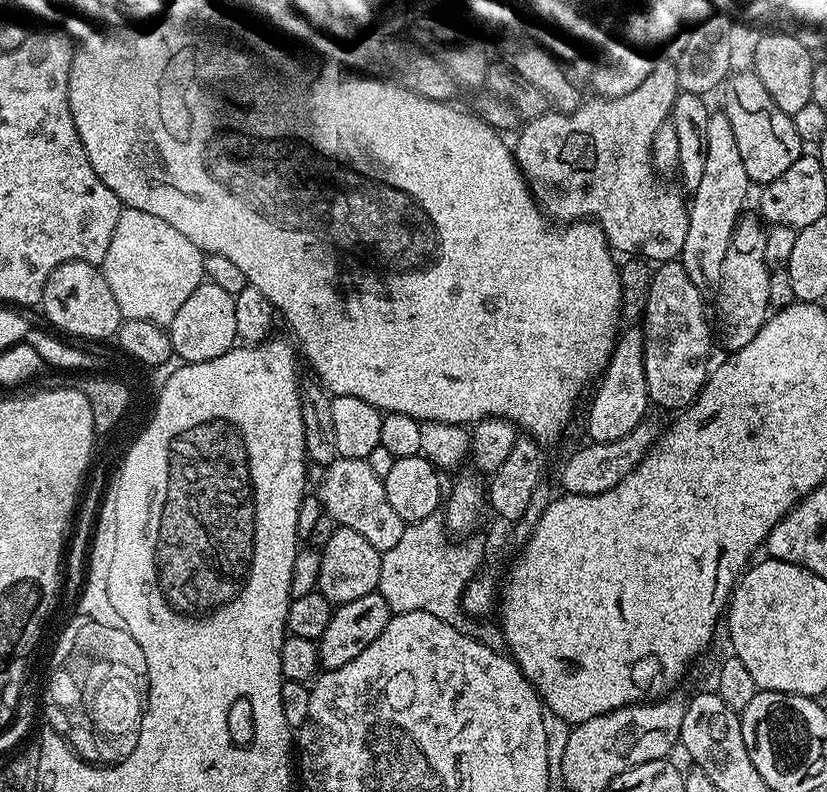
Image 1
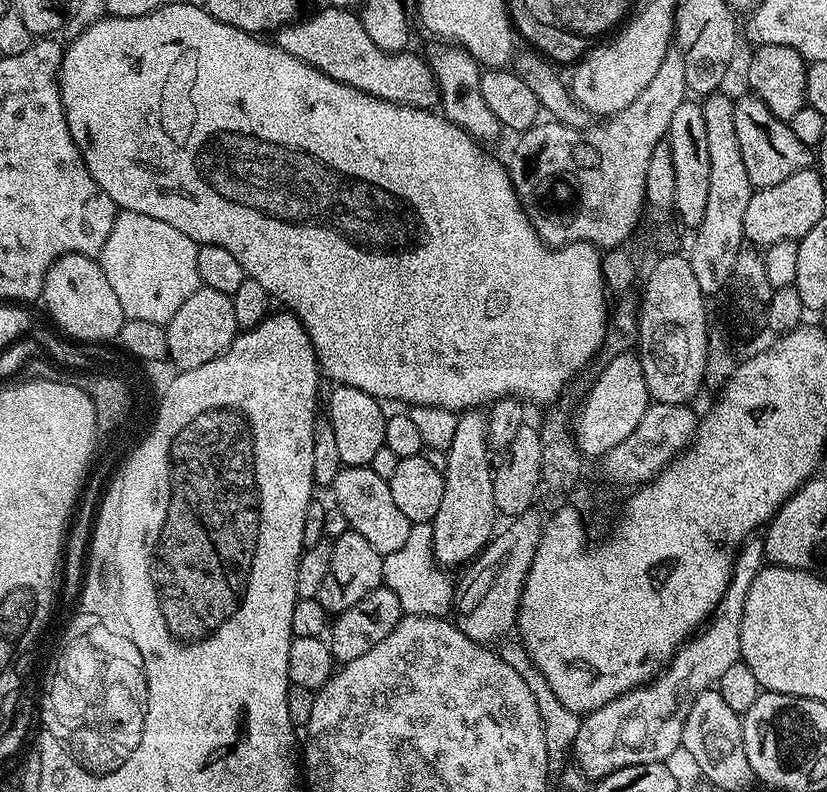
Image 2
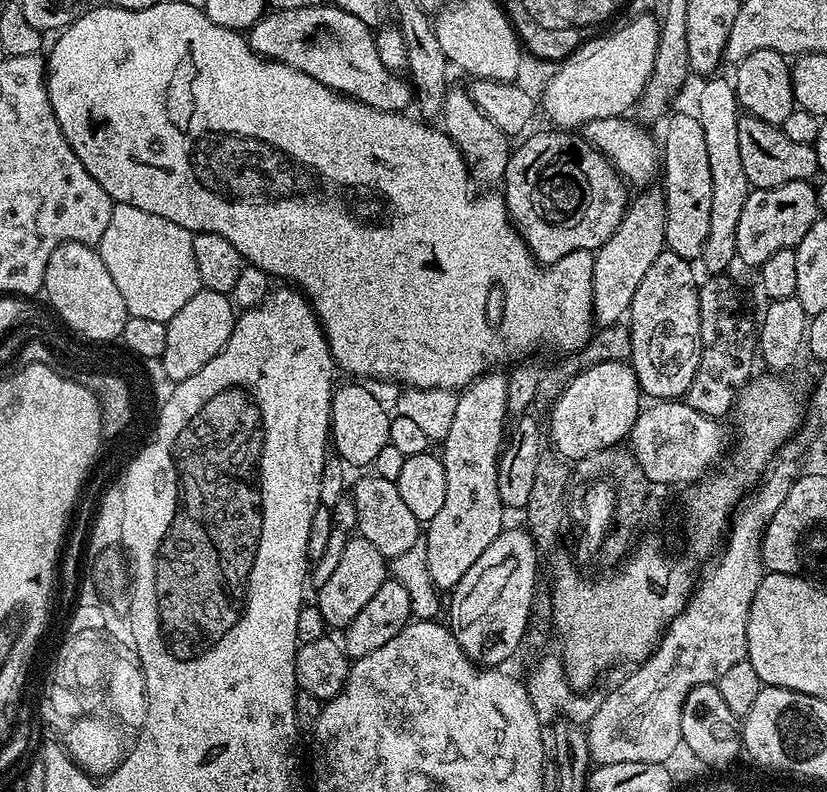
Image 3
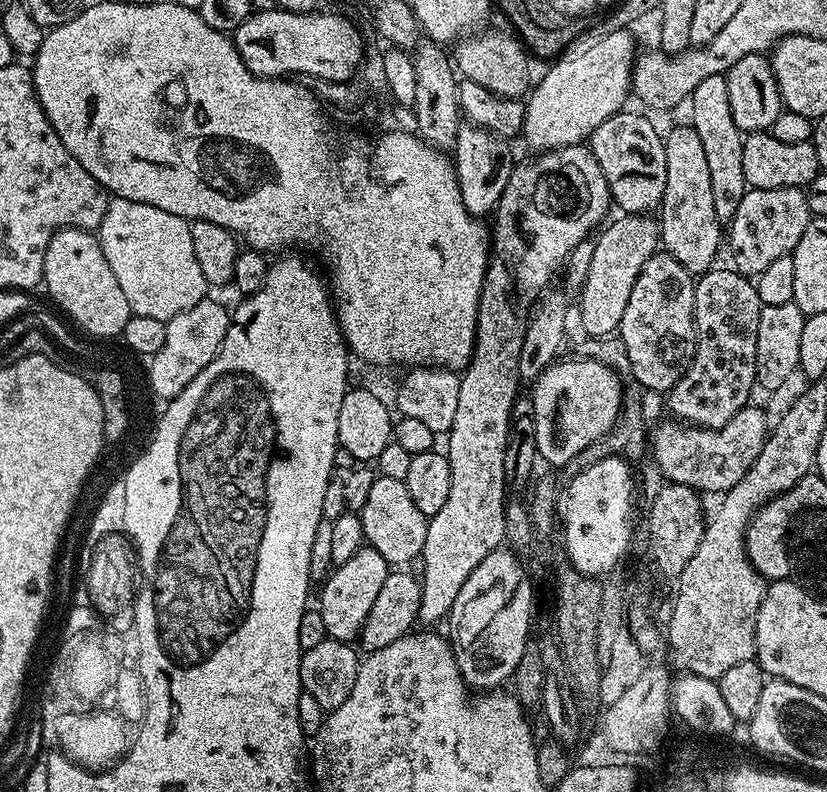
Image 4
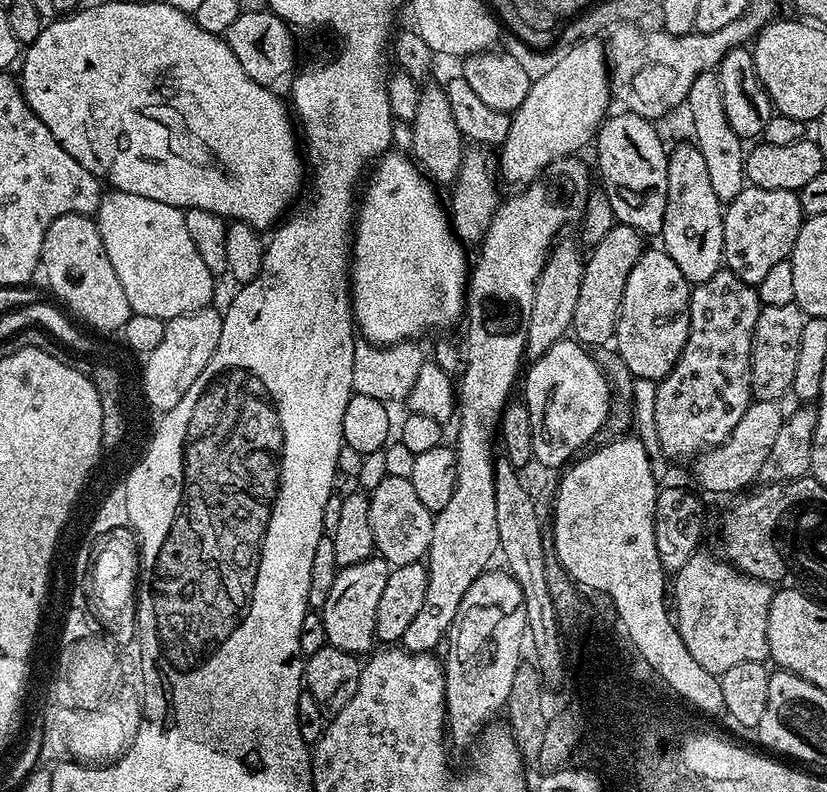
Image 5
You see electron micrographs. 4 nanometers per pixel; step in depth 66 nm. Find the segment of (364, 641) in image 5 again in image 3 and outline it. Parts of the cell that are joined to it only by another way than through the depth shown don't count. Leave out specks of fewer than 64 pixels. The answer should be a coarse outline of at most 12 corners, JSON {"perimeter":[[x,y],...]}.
{"perimeter":[[349,535],[315,593],[327,627],[347,628],[389,579],[390,564]]}

